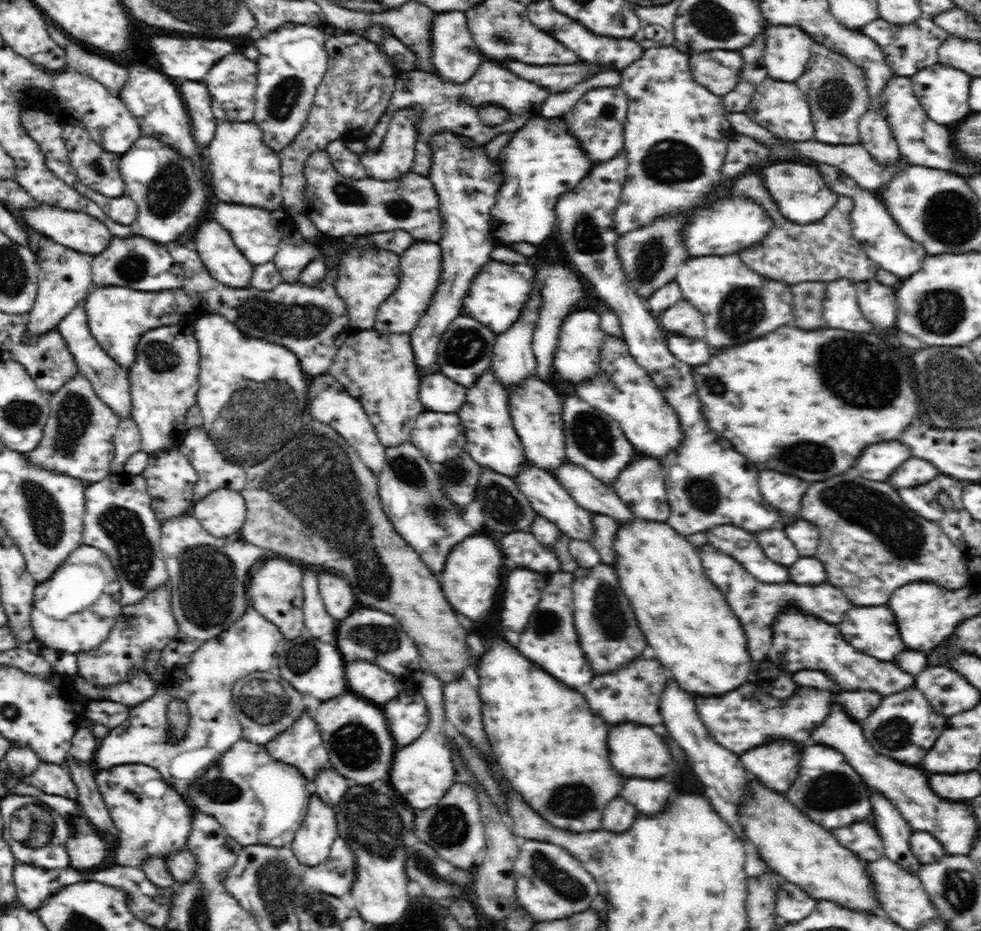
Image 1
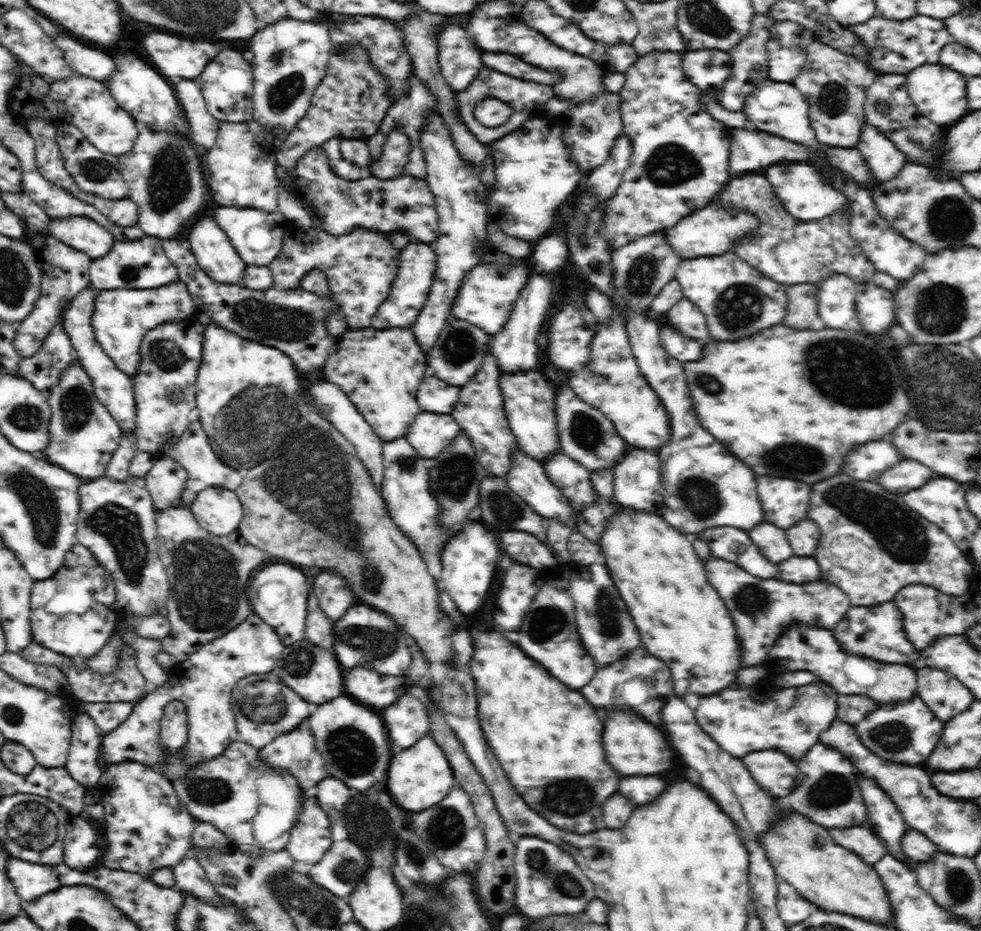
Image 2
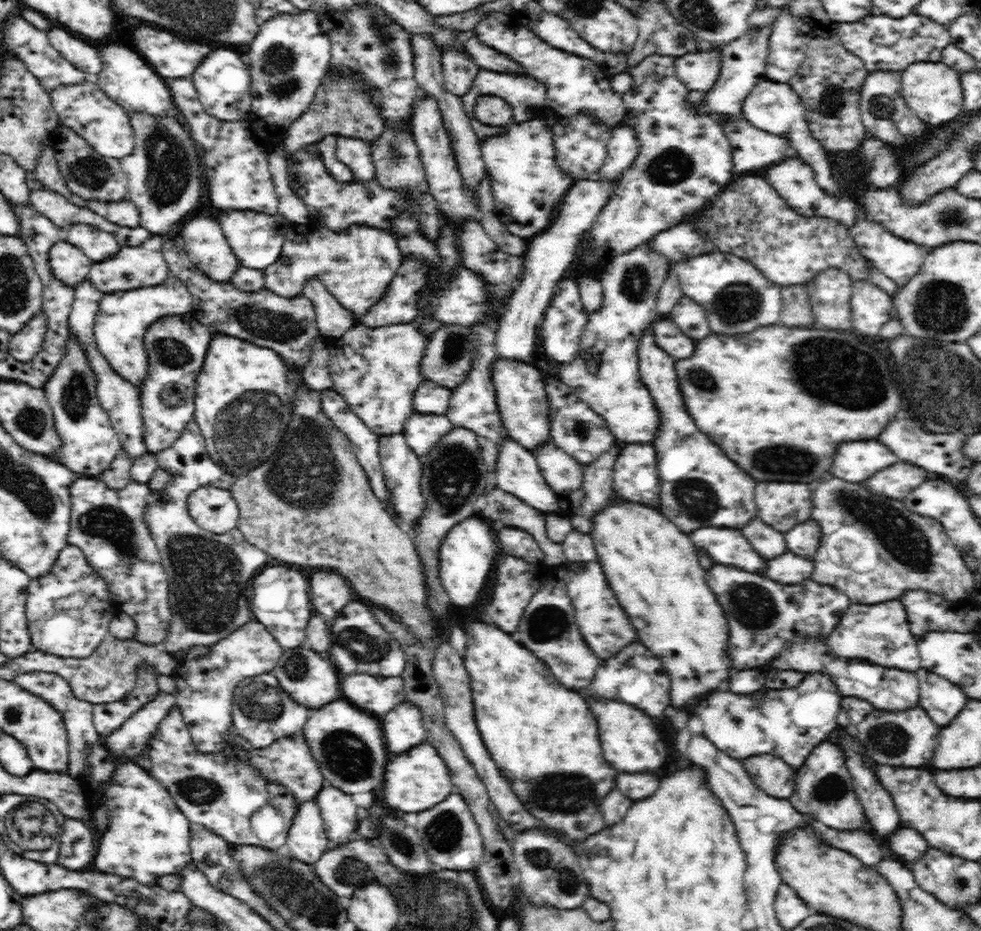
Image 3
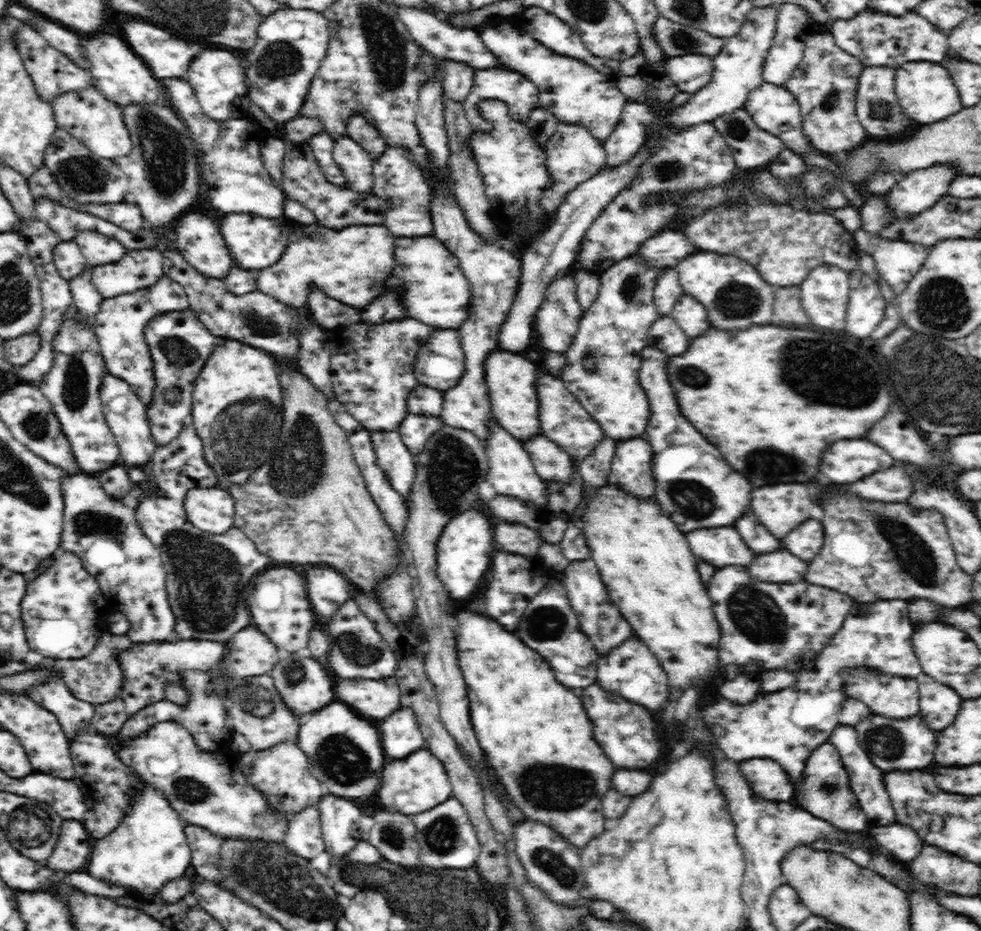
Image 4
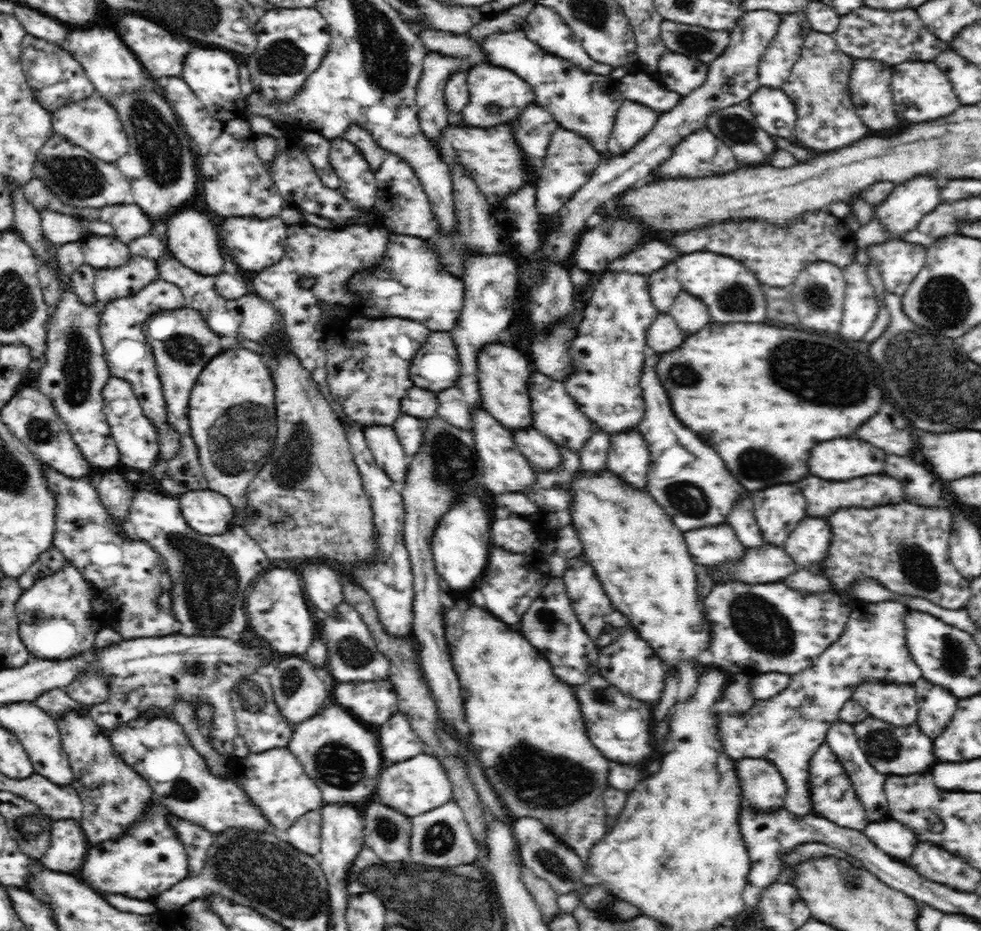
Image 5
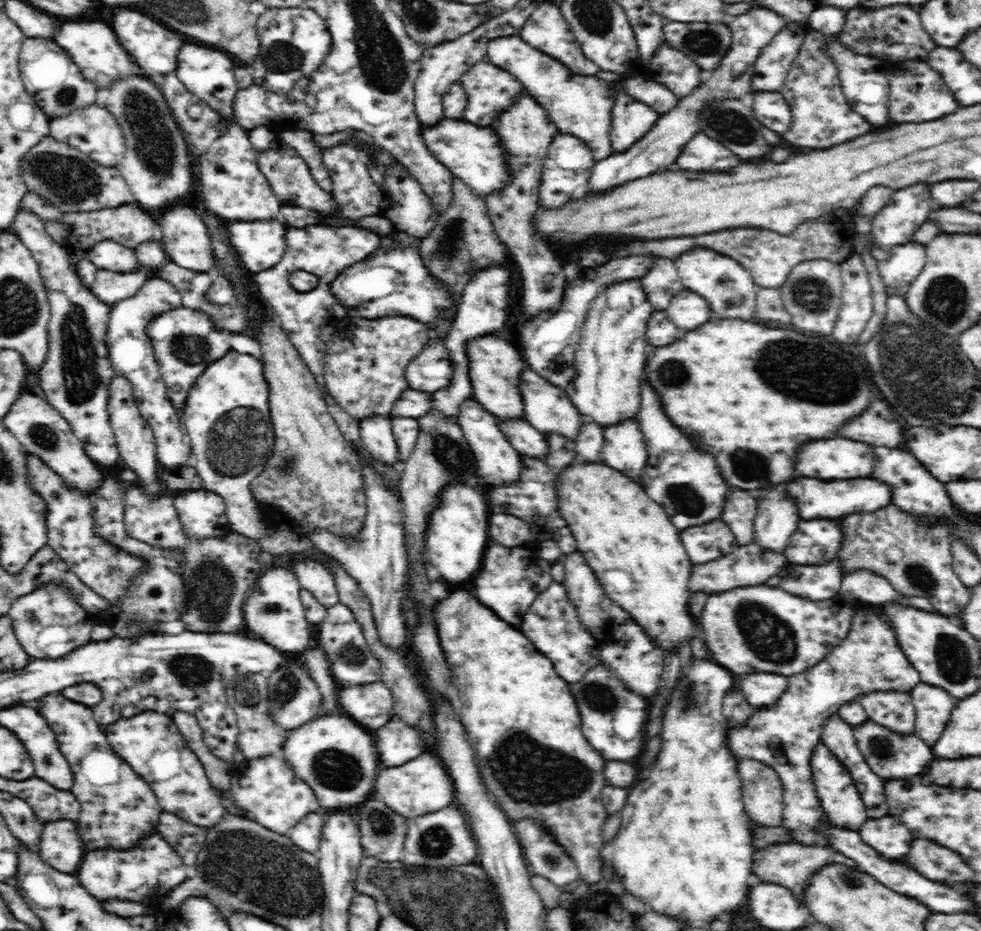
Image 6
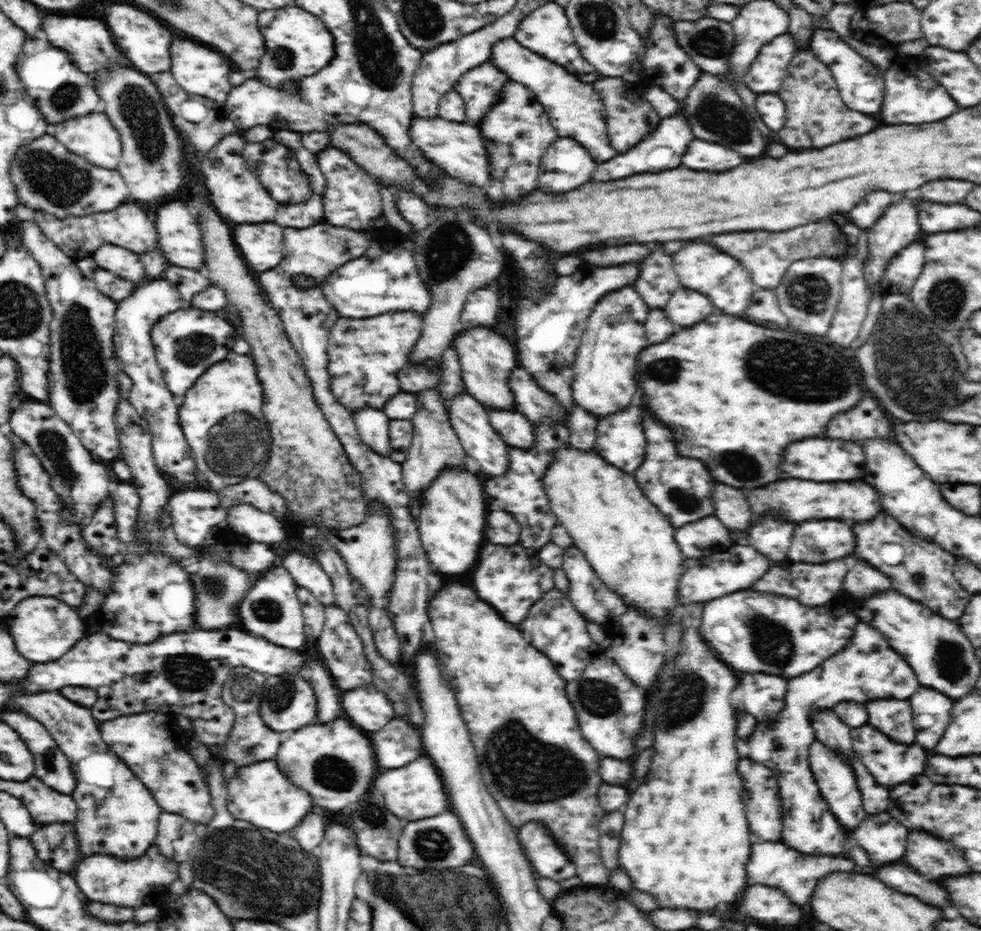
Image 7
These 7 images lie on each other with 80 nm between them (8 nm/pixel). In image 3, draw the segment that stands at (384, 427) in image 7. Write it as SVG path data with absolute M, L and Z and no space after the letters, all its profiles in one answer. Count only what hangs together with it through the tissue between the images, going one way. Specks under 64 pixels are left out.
M394 434L392 437L379 437L380 462L385 476L386 490L390 493L390 509L393 514L398 512L410 526L420 524L425 514L425 497L421 493L421 459L408 446L403 434Z

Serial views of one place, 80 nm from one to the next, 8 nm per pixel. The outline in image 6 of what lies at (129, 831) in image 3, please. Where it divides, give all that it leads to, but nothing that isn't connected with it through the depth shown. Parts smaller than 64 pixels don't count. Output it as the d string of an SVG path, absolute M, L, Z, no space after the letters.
M158 829L148 832L138 844L131 847L88 850L75 874L81 885L102 902L117 898L142 903L148 898L166 895L187 879L186 864L180 853Z

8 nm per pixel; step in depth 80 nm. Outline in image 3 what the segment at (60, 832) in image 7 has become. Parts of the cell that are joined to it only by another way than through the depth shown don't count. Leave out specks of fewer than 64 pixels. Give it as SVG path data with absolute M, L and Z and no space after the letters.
M63 819L57 864L68 870L91 869L97 851L94 832L81 820Z

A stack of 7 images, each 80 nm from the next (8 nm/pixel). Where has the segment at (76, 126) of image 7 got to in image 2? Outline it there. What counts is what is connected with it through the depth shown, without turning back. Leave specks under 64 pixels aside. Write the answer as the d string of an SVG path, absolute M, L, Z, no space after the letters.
M78 74L66 80L52 80L50 97L56 103L57 112L61 116L59 123L77 126L98 150L116 157L132 150L139 133L137 121L110 95L104 82Z

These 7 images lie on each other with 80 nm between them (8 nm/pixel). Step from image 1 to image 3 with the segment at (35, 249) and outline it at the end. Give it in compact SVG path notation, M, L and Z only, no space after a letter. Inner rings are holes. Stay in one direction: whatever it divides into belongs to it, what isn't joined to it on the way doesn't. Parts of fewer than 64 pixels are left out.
M68 241L56 242L48 250L48 263L56 279L76 288L90 272L93 262ZM42 310L41 314L31 323L26 324L20 333L10 336L8 341L10 355L18 361L33 360L41 350L46 330L48 330L48 323L46 323L46 315Z

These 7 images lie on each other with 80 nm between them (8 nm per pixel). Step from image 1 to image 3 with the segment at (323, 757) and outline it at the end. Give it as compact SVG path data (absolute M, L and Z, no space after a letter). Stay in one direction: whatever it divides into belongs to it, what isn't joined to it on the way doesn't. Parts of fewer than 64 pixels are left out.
M302 731L292 734L292 736L280 738L266 748L251 748L248 751L249 762L252 762L260 775L264 779L268 779L272 783L282 784L282 787L290 790L294 799L297 800L298 806L304 802L316 800L317 795L324 788L324 777L322 777L320 767L313 757L312 750L309 749L308 742L305 741L305 735Z

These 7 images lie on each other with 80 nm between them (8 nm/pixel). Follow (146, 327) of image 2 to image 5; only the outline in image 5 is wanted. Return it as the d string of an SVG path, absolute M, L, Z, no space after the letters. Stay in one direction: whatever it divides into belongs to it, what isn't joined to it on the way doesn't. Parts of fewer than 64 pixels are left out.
M156 279L136 295L128 295L102 305L99 316L99 333L103 344L103 356L112 377L130 383L136 398L145 415L150 419L158 434L159 456L164 460L172 460L180 452L181 435L167 425L166 408L164 408L162 383L156 371L155 357L148 341L145 339L143 327L151 317L166 311L186 307L182 291L172 282Z

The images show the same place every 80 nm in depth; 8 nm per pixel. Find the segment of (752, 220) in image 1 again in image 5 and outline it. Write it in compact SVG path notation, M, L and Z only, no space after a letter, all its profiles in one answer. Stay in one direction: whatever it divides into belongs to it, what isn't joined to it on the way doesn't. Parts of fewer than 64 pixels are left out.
M652 240L648 244L644 244L640 250L634 250L630 254L625 254L616 262L612 261L608 266L610 270L626 270L632 274L646 274L656 272L658 268L662 268L668 262L674 262L678 258L676 250L670 248L664 240Z

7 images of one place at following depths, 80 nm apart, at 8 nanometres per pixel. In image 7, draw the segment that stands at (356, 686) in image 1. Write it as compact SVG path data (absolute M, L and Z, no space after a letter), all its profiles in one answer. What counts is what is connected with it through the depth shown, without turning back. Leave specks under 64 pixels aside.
M372 683L343 692L341 707L344 716L354 722L354 726L359 726L371 734L393 719L390 700Z

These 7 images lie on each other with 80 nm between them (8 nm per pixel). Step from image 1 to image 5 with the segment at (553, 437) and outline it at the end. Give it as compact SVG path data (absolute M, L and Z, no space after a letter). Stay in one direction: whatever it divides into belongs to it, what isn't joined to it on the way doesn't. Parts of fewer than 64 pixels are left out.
M499 341L485 347L477 360L481 408L488 411L495 420L500 422L500 425L508 430L520 432L522 429L534 428L528 381L530 373L536 371L535 366L528 356L520 354L512 345L506 345Z

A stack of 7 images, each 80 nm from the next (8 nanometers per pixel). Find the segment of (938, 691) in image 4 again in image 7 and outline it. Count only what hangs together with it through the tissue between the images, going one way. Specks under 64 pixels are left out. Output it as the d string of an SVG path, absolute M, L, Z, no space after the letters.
M920 686L914 696L910 698L916 740L926 746L934 748L942 738L955 700L926 686Z

